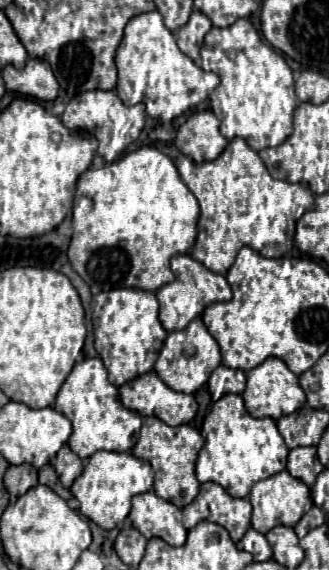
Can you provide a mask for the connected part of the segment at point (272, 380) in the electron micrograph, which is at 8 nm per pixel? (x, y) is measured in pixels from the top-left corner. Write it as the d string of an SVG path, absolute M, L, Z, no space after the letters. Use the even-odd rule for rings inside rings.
M267 358L263 364L247 372L247 388L243 392L243 400L245 400L245 408L253 418L279 420L281 416L293 414L295 410L305 406L305 392L301 390L297 376L287 368L283 360Z

